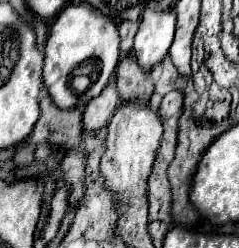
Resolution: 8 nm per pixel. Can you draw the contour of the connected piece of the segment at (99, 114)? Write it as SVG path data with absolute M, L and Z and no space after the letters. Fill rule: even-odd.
M111 81L111 85L107 85L107 89L103 89L103 93L95 97L95 101L89 101L89 105L85 107L83 113L85 133L97 133L99 129L107 127L119 105L121 101L119 95L115 93L115 81Z

